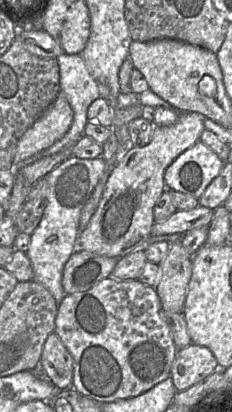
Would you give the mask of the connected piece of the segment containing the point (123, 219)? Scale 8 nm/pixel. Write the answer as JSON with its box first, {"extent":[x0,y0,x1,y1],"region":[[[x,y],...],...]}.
{"extent":[74,112,205,258],"region":[[[196,112],[179,113],[173,125],[155,126],[147,145],[121,151],[96,211],[75,241],[74,252],[89,251],[101,256],[122,258],[137,249],[144,249],[155,223],[154,206],[167,189],[164,173],[181,153],[200,140],[205,129],[205,118]]]}

